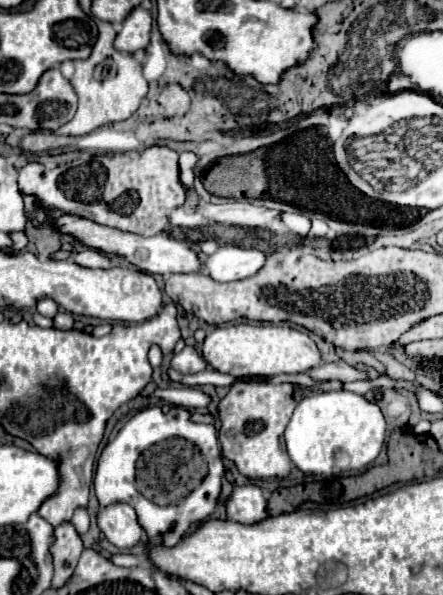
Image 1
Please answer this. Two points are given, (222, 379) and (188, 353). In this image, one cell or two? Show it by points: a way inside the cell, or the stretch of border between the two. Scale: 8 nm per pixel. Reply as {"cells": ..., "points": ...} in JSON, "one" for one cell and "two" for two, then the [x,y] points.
{"cells":"two","points":[[170,366],[184,375],[197,374],[207,369]]}

